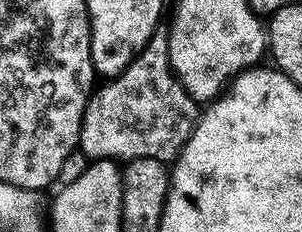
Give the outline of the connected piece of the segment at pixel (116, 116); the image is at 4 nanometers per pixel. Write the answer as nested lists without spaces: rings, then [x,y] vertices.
[[[155,30],[146,42],[146,46],[130,62],[119,75],[107,78],[106,83],[95,86],[82,118],[82,128],[78,138],[78,150],[87,160],[113,159],[129,161],[132,159],[155,159],[167,165],[173,164],[182,152],[187,141],[194,133],[200,118],[199,104],[194,102],[182,83],[174,76],[170,68],[170,50],[168,49],[169,34],[165,30]]]

